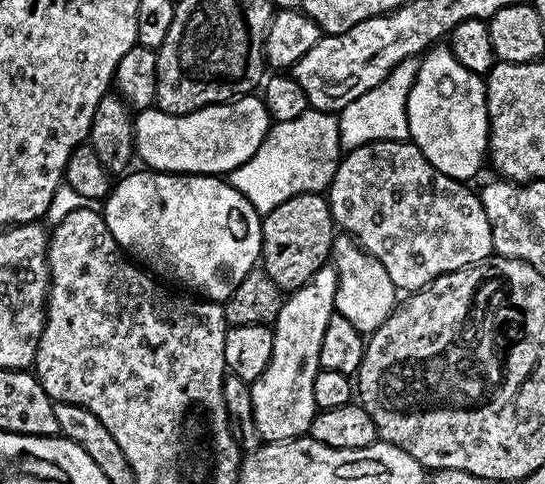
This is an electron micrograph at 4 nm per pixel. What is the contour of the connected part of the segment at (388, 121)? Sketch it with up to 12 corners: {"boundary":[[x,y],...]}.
{"boundary":[[406,58],[338,114],[343,151],[409,139]]}

